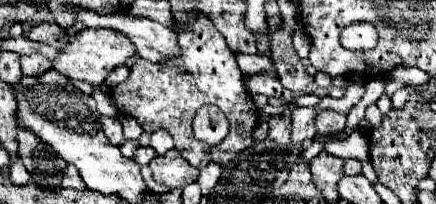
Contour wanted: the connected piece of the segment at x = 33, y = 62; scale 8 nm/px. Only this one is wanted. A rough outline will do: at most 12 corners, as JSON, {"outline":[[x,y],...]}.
{"outline":[[41,54],[23,56],[25,76],[39,76],[51,70],[51,60]]}

